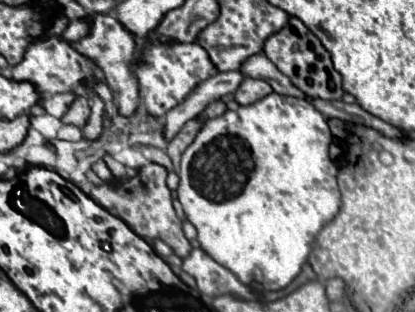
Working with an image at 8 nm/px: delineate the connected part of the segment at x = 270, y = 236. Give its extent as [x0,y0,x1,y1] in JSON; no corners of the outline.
[178,93,338,289]

